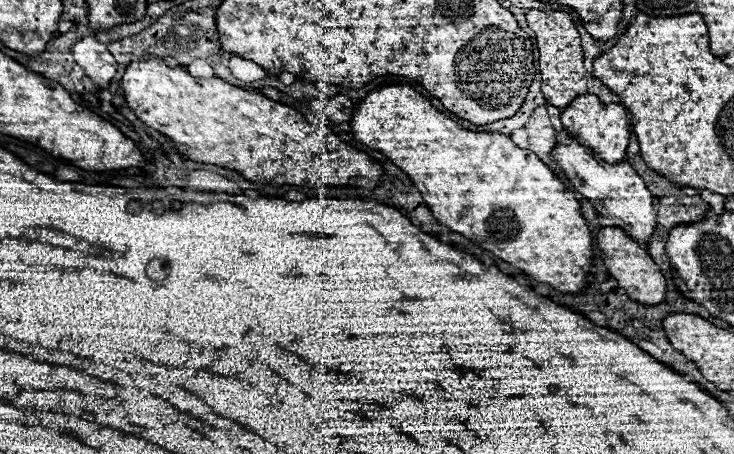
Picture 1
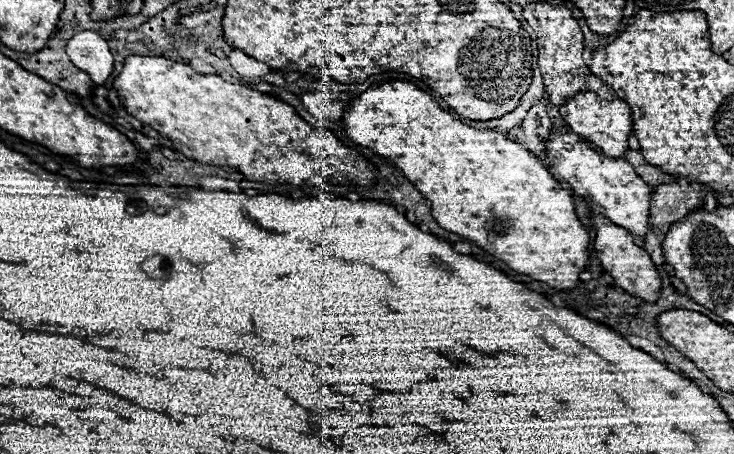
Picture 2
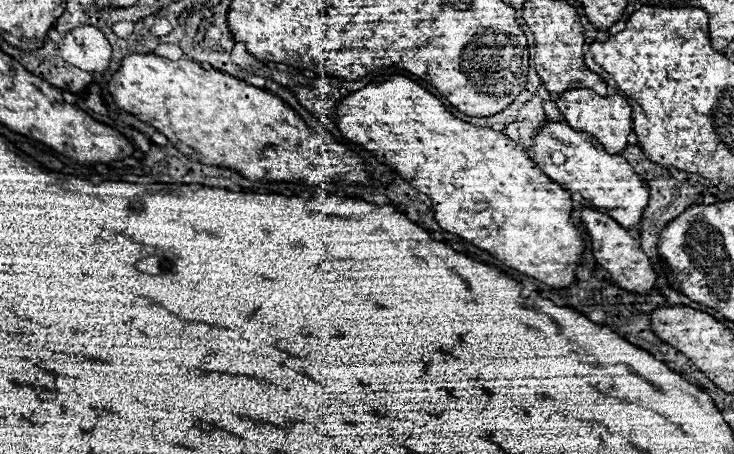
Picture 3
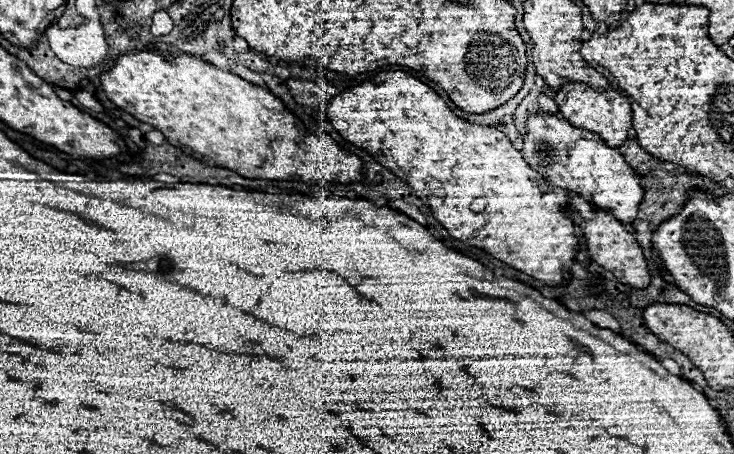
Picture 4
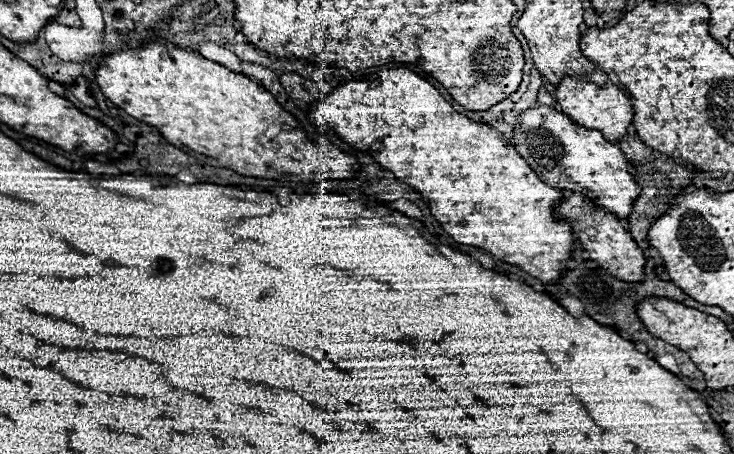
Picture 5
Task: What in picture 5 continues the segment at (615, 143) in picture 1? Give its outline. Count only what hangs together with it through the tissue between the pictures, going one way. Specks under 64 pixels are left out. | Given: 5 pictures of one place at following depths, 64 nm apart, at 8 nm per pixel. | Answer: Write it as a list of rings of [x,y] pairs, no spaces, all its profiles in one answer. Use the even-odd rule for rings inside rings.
[[[566,76],[558,82],[554,96],[564,114],[568,114],[580,126],[600,130],[608,142],[620,140],[626,134],[626,128],[632,124],[632,104],[626,94],[614,84],[598,86],[594,82],[584,82],[580,78]]]

